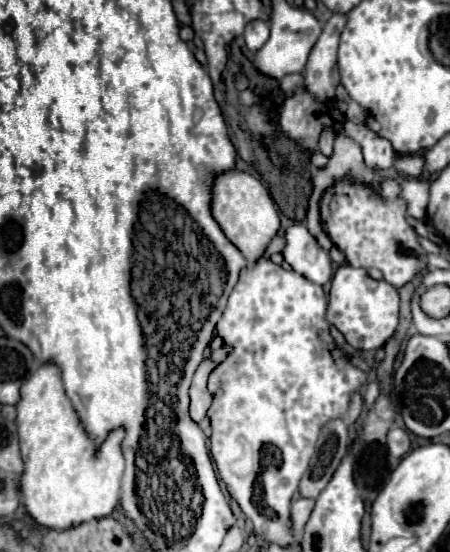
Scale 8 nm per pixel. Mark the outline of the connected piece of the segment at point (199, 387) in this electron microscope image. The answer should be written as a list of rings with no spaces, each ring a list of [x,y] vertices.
[[[204,359],[194,373],[194,379],[190,385],[190,419],[194,423],[200,423],[206,417],[206,411],[212,403],[212,395],[206,389],[206,381],[212,369],[214,369],[214,363],[210,359]]]

